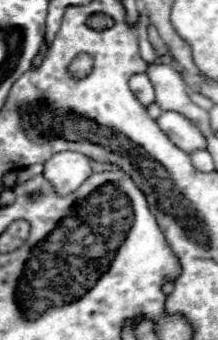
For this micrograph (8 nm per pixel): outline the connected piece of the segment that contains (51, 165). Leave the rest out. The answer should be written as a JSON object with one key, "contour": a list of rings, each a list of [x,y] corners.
{"contour":[[[57,153],[45,163],[43,175],[53,183],[59,195],[73,193],[89,175],[91,175],[91,159],[83,153]]]}

